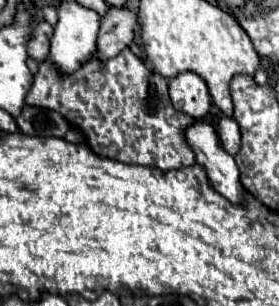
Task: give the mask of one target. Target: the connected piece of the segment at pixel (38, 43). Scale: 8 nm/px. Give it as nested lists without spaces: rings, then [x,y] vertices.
[[[40,21],[36,25],[36,29],[34,29],[34,35],[32,35],[30,43],[28,43],[28,55],[32,59],[36,59],[38,63],[46,61],[46,55],[50,51],[50,35],[52,33],[54,33],[54,27],[50,23],[46,23],[46,21]]]

